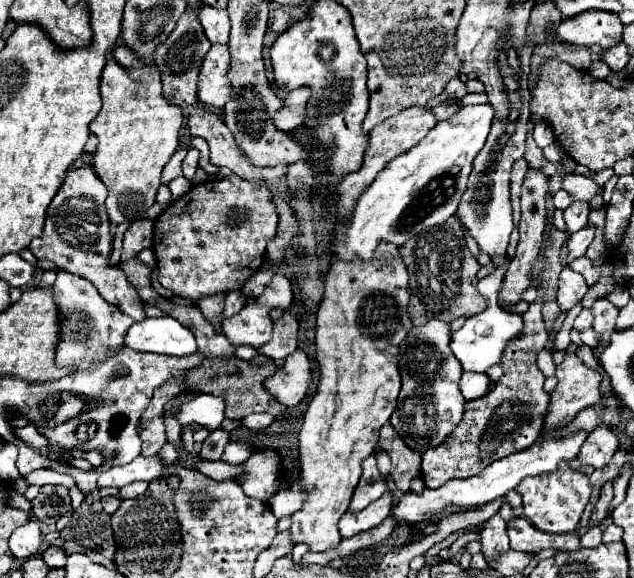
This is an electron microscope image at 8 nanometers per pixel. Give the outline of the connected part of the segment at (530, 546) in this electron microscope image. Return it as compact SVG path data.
M525 517L507 521L507 535L511 541L513 551L523 553L539 553L543 549L567 549L575 551L579 549L579 537L575 533L567 535L551 535L535 529Z

